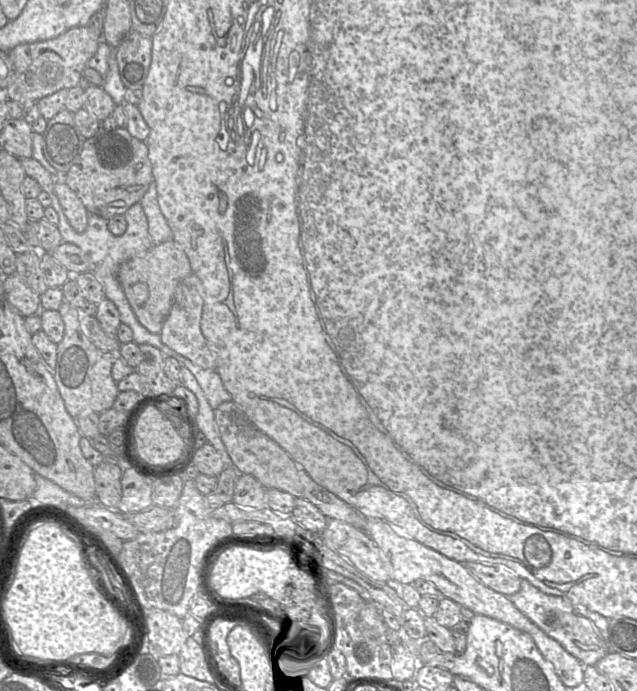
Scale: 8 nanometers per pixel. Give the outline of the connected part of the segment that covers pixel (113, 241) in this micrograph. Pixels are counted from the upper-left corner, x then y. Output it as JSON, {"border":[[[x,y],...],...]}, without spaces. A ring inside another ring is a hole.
{"border":[[[140,203],[133,204],[123,215],[127,222],[127,228],[125,232],[121,235],[112,234],[107,227],[107,219],[102,218],[97,214],[89,214],[88,223],[86,229],[77,233],[68,220],[62,213],[62,211],[57,211],[60,216],[60,221],[56,221],[56,226],[58,227],[63,241],[66,243],[71,243],[77,245],[82,251],[84,251],[94,263],[94,268],[92,272],[97,280],[103,286],[106,299],[112,301],[119,313],[120,319],[123,324],[128,325],[133,332],[133,341],[138,345],[149,344],[153,347],[161,350],[166,357],[173,357],[177,359],[177,355],[182,356],[166,346],[158,334],[151,333],[144,326],[142,326],[137,320],[134,312],[132,311],[129,302],[125,296],[122,285],[119,281],[118,271],[120,266],[127,260],[140,256],[150,250],[154,244],[150,238],[148,232],[148,222],[143,207]]]}

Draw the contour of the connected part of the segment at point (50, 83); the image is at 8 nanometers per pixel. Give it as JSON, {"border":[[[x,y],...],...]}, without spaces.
{"border":[[[82,26],[50,40],[17,45],[7,53],[14,68],[13,80],[5,88],[8,98],[22,105],[27,101],[38,101],[61,89],[84,86],[82,72],[101,41],[102,35]]]}

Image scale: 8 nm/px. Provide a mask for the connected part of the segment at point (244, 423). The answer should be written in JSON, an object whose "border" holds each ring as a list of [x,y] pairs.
{"border":[[[227,401],[214,410],[215,422],[219,428],[219,433],[226,451],[231,459],[232,465],[241,473],[249,474],[255,477],[262,486],[268,489],[278,489],[289,493],[295,499],[304,499],[314,506],[329,520],[337,520],[353,526],[359,530],[365,531],[366,520],[359,511],[345,503],[333,493],[314,482],[311,477],[300,467],[292,457],[276,441],[259,430],[245,415],[242,409],[234,402]]]}

